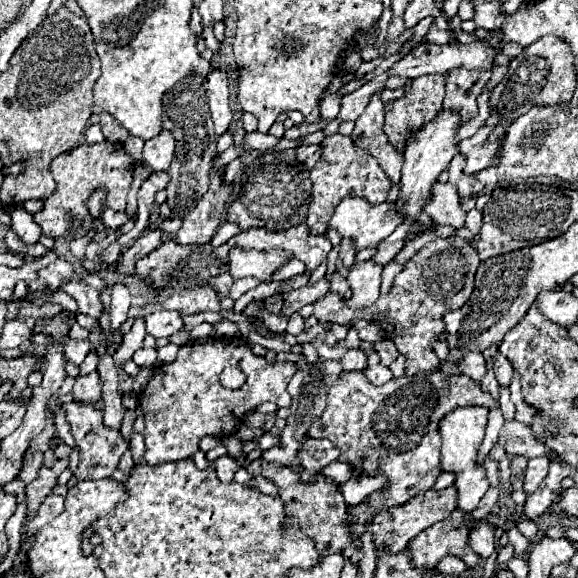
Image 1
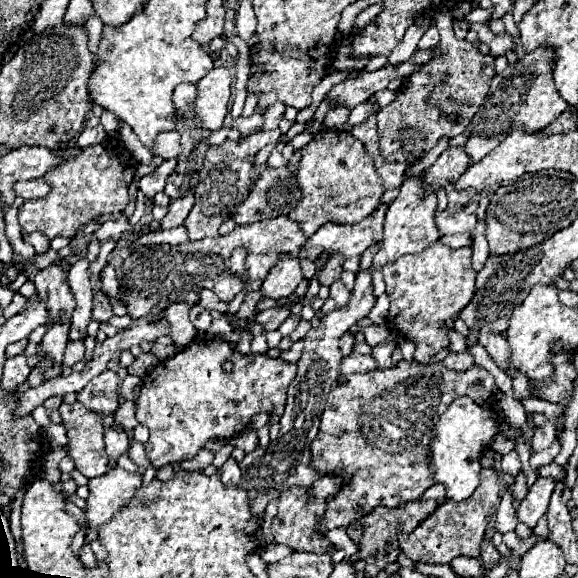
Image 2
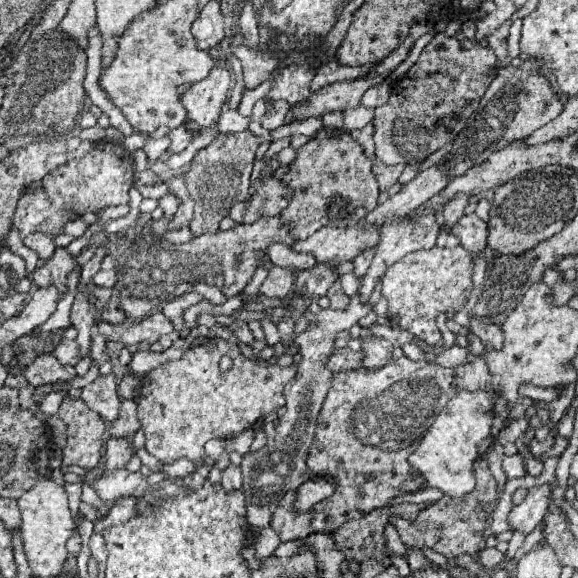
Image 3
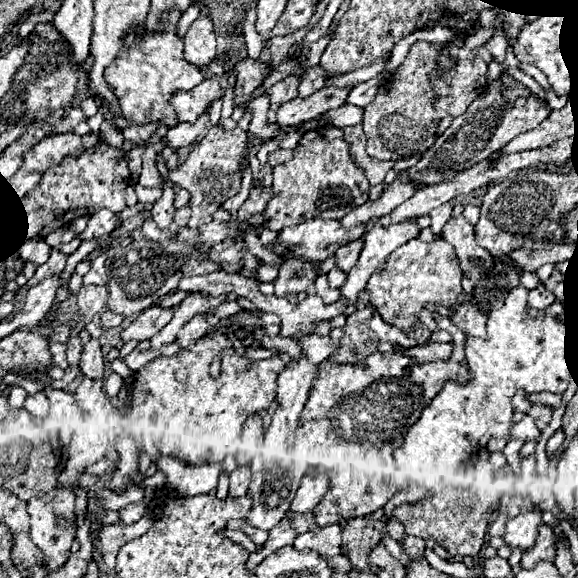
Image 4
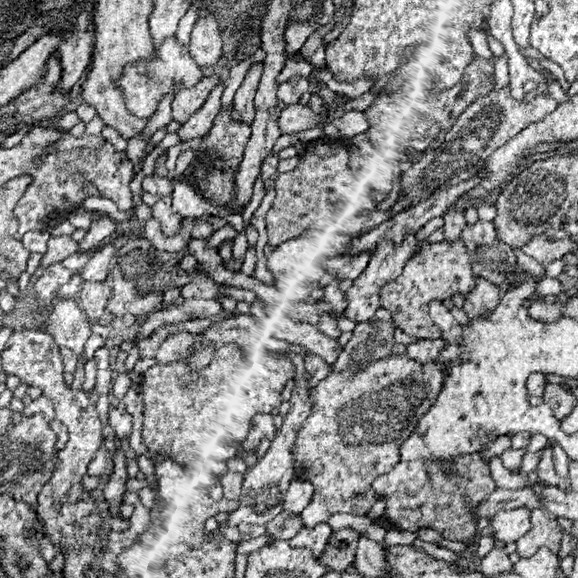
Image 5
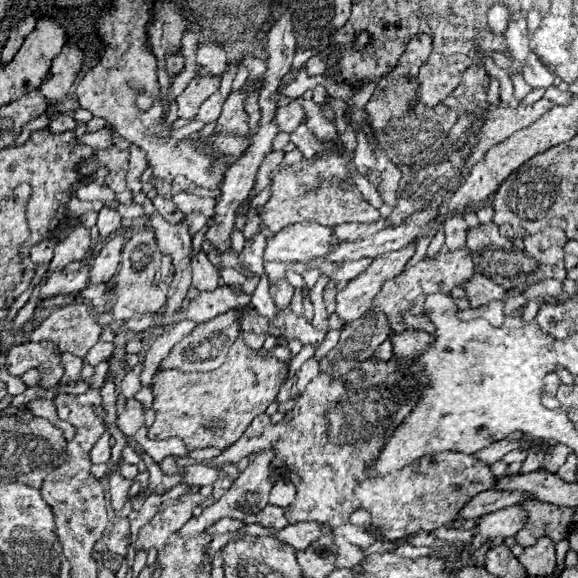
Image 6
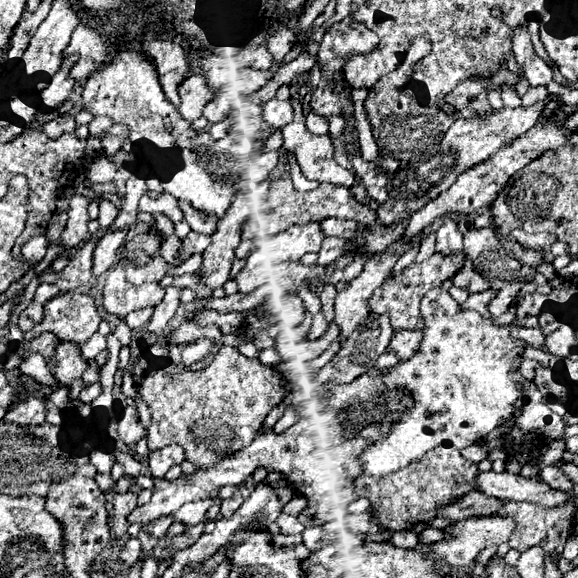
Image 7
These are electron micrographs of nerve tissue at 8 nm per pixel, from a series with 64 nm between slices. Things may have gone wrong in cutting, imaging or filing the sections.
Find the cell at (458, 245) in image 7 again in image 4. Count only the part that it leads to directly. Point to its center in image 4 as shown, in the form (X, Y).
(439, 218)

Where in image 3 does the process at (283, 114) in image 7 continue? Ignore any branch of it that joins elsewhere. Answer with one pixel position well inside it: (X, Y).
(341, 96)

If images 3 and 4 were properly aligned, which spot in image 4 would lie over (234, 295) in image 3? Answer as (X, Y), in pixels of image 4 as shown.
(228, 288)

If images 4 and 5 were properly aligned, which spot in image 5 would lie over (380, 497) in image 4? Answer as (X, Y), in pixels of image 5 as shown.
(374, 497)

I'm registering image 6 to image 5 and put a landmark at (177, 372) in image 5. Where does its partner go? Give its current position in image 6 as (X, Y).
(192, 372)

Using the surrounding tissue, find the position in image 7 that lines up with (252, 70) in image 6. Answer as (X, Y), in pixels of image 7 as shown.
(244, 60)

